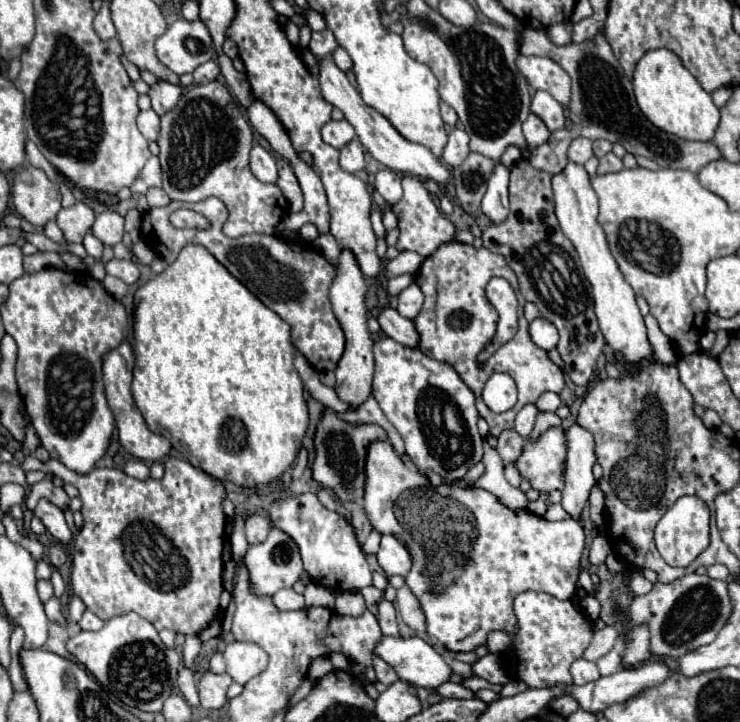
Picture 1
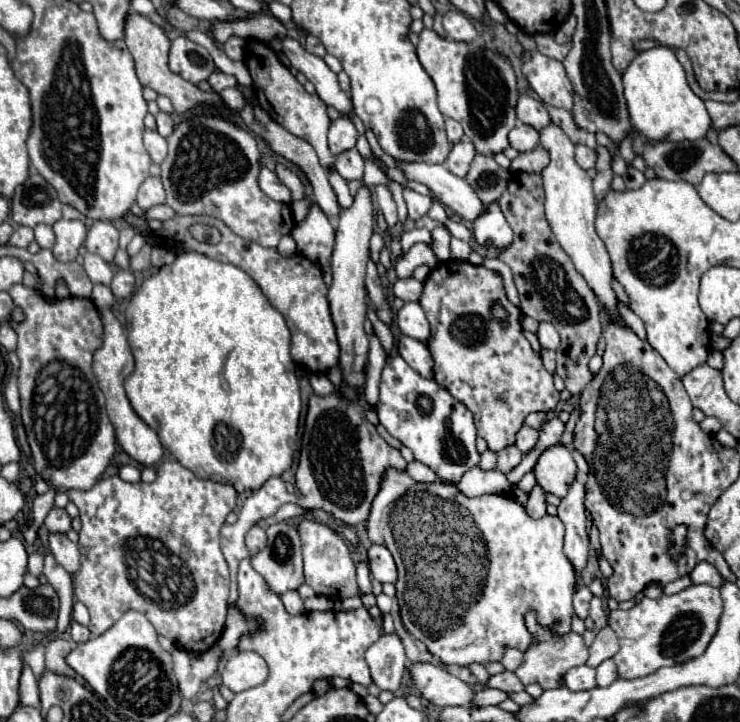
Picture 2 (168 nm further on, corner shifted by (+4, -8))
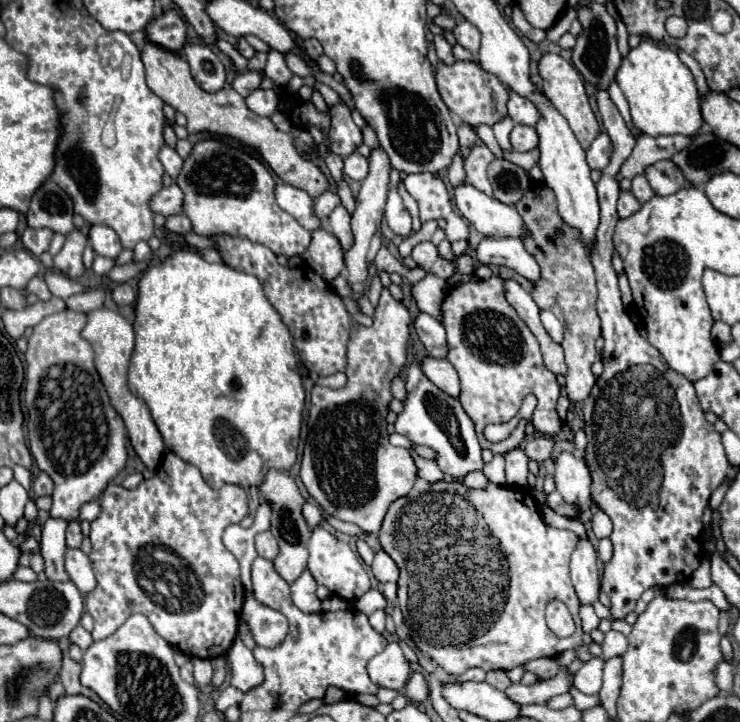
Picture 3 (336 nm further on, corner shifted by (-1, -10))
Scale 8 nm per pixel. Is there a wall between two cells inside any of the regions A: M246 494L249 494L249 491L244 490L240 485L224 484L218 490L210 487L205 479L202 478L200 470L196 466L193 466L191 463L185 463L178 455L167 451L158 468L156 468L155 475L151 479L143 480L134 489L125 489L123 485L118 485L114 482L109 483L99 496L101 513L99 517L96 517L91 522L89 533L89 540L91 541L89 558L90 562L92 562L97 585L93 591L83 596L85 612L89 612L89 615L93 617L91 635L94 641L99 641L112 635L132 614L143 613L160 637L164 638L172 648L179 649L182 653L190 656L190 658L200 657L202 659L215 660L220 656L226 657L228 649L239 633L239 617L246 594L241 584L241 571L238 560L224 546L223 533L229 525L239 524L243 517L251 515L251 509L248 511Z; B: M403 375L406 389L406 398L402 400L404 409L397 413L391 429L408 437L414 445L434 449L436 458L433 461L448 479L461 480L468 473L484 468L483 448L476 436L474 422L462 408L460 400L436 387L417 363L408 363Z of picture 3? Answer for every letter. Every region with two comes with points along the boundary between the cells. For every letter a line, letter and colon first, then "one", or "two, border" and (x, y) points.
A: one
B: one

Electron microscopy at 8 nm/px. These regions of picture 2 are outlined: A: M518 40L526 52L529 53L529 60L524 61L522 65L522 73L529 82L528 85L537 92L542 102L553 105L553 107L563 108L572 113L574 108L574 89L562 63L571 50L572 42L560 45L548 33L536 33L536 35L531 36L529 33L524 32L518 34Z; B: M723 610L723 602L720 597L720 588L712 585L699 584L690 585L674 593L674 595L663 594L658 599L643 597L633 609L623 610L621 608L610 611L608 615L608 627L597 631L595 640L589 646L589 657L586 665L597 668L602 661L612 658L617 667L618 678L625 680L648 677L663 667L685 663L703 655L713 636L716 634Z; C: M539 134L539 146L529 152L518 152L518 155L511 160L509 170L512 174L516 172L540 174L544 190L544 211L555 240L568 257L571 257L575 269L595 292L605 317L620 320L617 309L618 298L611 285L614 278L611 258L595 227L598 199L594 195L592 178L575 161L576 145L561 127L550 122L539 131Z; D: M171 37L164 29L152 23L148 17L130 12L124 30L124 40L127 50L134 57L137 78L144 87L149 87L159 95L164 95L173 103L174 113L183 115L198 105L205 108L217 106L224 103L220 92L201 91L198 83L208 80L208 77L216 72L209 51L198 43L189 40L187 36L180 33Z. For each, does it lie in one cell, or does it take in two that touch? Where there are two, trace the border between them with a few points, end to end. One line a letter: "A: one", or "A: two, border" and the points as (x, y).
A: two, border (534, 36), (536, 48), (542, 54), (556, 58), (561, 62)
B: two, border (608, 627), (615, 633), (618, 642), (618, 649), (611, 657)
C: two, border (539, 146), (547, 153), (548, 157), (547, 163), (540, 173)
D: two, border (172, 39), (168, 51), (168, 67), (173, 72), (196, 85)

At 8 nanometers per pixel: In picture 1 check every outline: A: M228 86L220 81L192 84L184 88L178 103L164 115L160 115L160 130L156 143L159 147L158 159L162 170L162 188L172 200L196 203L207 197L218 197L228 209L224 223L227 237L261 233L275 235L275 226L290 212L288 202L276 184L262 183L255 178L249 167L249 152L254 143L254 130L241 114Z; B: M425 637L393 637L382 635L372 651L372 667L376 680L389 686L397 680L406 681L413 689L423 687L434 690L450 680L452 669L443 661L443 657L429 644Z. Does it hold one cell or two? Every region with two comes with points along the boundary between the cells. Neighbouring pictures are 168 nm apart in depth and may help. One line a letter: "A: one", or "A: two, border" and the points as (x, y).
A: one
B: two, border (372, 656), (376, 655), (382, 658), (394, 670), (399, 679)

